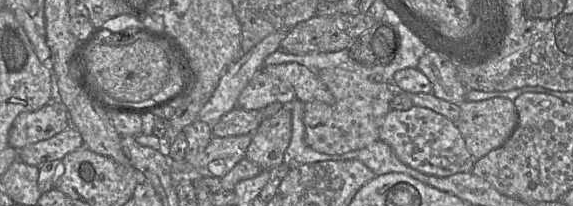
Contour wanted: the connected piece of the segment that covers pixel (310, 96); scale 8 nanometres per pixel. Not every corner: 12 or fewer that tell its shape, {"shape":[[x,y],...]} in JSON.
{"shape":[[299,63],[264,64],[303,103],[335,103],[316,72]]}

